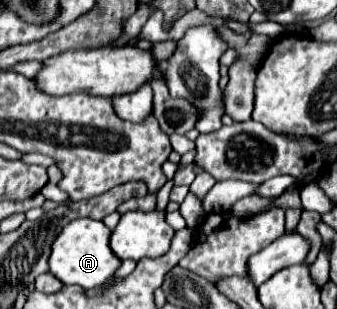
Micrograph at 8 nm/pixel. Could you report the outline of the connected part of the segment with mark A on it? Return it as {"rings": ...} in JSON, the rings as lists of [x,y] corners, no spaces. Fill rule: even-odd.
{"rings":[[[84,217],[66,225],[52,243],[52,253],[48,257],[50,273],[58,277],[64,285],[80,285],[82,289],[92,289],[102,285],[120,267],[118,257],[110,251],[110,229],[96,219]]]}

